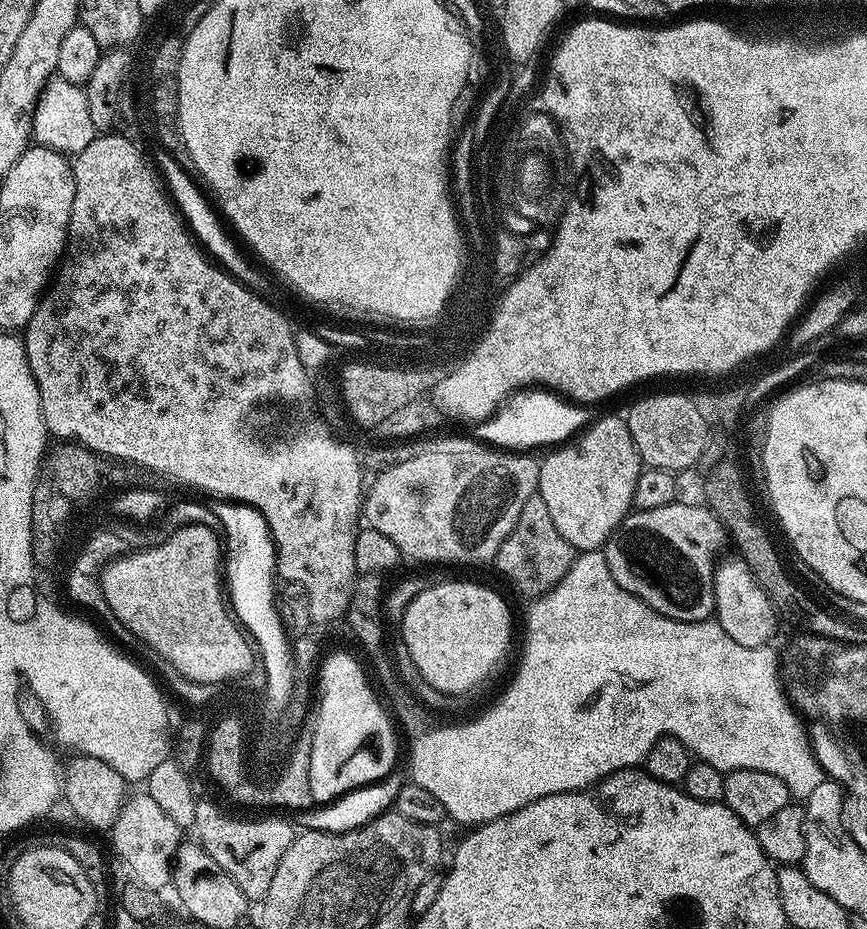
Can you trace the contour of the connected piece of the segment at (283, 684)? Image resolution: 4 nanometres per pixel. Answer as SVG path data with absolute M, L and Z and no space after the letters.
M220 502L217 505L216 516L224 527L222 540L226 545L226 560L228 556L227 595L230 603L239 609L258 637L256 646L260 657L267 661L267 681L271 684L272 697L275 697L276 703L285 705L288 701L285 692L292 692L293 654L289 637L276 612L274 583L272 584L272 576L274 580L276 572L276 546L272 542L272 532L257 508L235 502Z

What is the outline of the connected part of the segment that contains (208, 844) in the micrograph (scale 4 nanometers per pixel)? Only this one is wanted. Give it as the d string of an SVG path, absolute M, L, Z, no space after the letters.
M197 806L194 818L195 839L210 854L210 858L214 858L214 862L218 862L230 878L234 878L238 890L242 890L249 901L263 900L274 878L274 870L278 870L278 862L282 862L282 854L290 850L293 825L284 820L239 820L236 816L227 816L220 808L204 806Z

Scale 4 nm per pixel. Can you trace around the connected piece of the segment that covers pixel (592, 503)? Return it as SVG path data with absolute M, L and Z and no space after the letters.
M604 416L601 420L593 419L575 438L553 447L545 460L539 461L540 483L538 494L542 502L550 510L550 518L554 518L554 526L558 526L558 534L570 542L573 550L600 550L611 538L613 532L620 527L625 516L632 508L634 486L642 471L642 463L635 448L627 422L620 416Z

